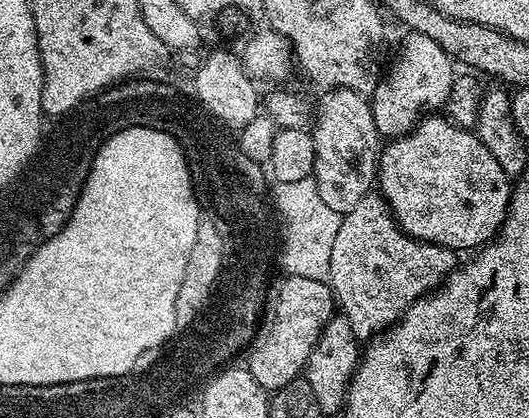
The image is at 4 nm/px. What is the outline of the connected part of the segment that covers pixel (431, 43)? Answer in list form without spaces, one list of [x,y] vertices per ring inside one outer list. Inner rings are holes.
[[[408,31],[390,68],[384,71],[369,96],[372,114],[380,137],[394,138],[408,134],[422,115],[444,107],[455,77],[454,61],[435,40],[422,33]]]

